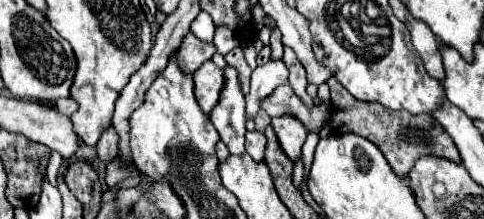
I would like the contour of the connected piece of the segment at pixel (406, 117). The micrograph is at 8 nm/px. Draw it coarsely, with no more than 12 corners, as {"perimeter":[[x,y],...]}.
{"perimeter":[[336,78],[330,124],[374,142],[398,176],[422,156],[456,164],[432,116],[360,102]]}

